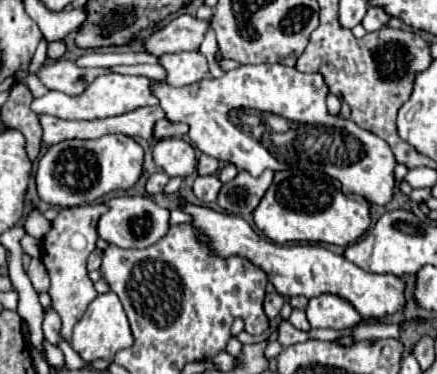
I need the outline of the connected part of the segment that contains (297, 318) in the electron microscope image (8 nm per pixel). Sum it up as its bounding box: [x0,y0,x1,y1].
[289,309,311,331]

